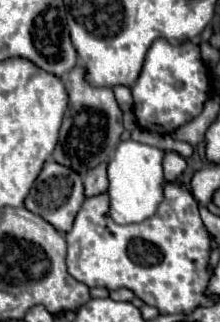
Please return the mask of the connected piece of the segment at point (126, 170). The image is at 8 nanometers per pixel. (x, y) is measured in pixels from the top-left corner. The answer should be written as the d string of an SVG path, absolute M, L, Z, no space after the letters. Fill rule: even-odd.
M122 141L108 163L108 195L110 195L110 217L118 225L142 223L156 213L158 203L162 201L162 157L164 151L152 145L144 145L138 141Z

